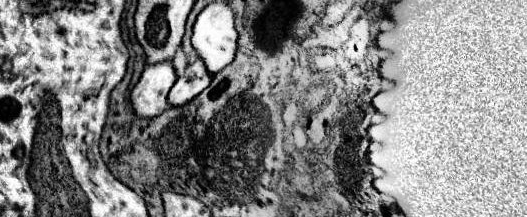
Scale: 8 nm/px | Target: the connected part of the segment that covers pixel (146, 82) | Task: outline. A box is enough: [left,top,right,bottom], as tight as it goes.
[129,61,177,119]

